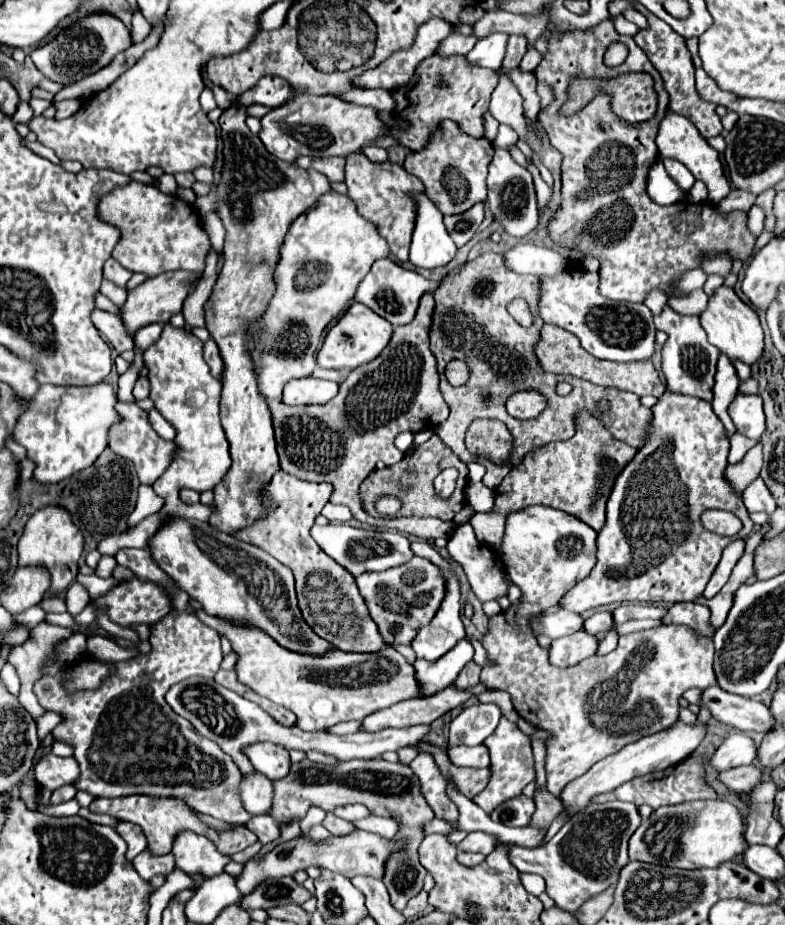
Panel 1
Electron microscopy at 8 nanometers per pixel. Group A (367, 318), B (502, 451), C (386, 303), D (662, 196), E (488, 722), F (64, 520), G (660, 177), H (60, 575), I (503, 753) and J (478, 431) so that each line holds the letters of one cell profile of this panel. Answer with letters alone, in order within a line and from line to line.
A
B J
C
D G
E
F H
I

